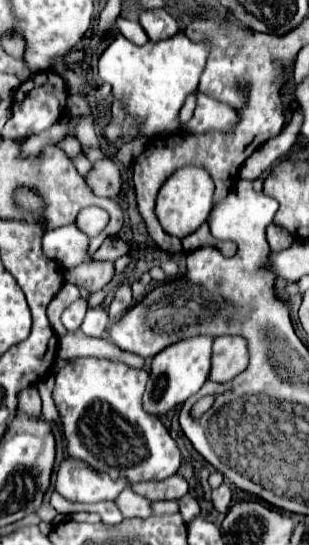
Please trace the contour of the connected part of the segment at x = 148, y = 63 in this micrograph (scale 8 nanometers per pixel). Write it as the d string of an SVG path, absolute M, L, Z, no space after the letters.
M183 32L175 38L137 46L125 36L115 34L107 50L99 58L99 78L113 84L113 96L125 100L127 112L141 118L141 134L147 138L173 134L179 128L179 110L187 96L198 88L199 76L205 70L211 42L193 42Z

